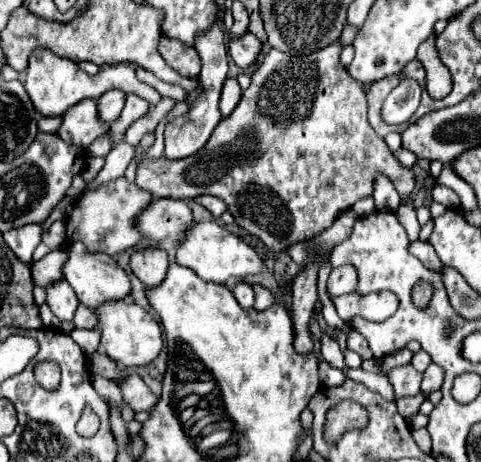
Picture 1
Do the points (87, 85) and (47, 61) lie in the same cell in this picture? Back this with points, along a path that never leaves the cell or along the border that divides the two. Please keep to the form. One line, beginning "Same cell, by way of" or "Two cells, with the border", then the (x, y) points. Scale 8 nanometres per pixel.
Same cell, by way of (75, 84)

